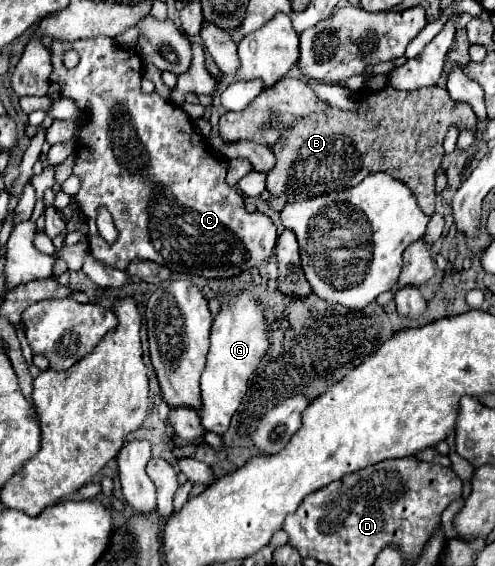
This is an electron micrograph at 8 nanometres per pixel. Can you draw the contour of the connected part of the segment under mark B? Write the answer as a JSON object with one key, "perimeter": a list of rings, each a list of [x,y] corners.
{"perimeter":[[[386,86],[384,90],[370,94],[362,92],[360,96],[360,114],[348,114],[344,110],[328,108],[322,114],[312,114],[308,118],[300,118],[296,126],[288,132],[288,138],[284,142],[278,142],[272,146],[272,152],[276,156],[276,168],[268,174],[266,188],[272,192],[270,206],[274,210],[282,210],[282,204],[292,198],[310,198],[316,194],[326,194],[332,190],[344,190],[348,186],[356,186],[362,182],[370,172],[386,172],[392,174],[396,180],[404,182],[416,196],[418,206],[424,214],[434,212],[434,172],[440,168],[440,160],[444,156],[442,142],[446,138],[446,132],[450,126],[456,126],[458,132],[470,130],[476,134],[478,120],[474,112],[468,106],[454,106],[446,90],[412,90],[402,98],[402,90],[394,90],[392,86]]]}

